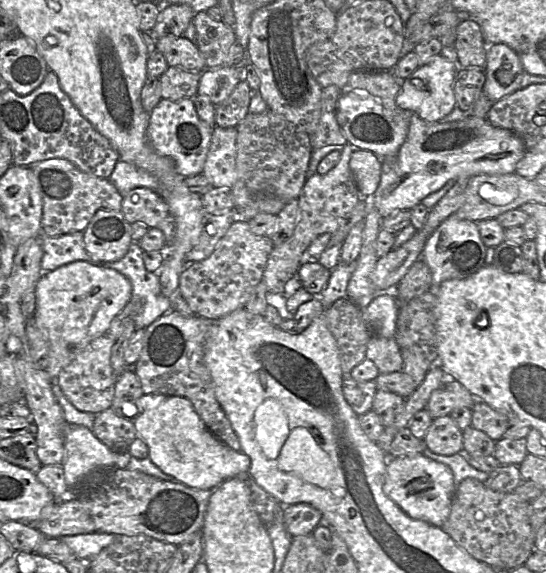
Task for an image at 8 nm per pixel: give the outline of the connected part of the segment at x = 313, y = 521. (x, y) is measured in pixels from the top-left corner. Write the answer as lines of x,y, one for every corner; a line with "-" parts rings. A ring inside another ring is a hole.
305,503
285,506
283,523
286,531
292,537
310,534
316,526
324,524
321,512

